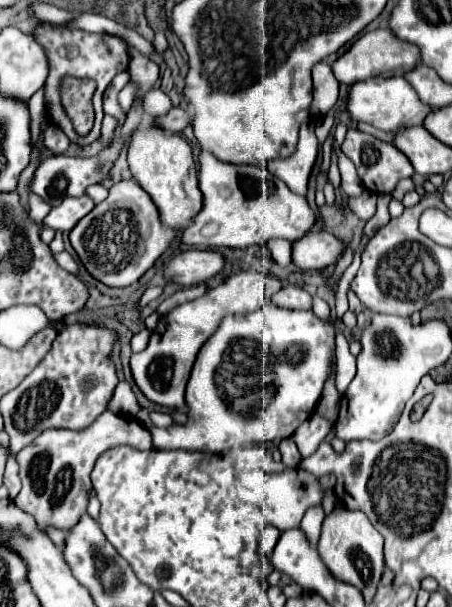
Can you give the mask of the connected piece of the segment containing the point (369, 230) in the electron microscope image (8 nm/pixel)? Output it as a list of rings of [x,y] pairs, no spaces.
[[[391,194],[378,195],[377,209],[375,215],[367,221],[363,233],[368,239],[371,239],[374,234],[390,221],[390,214],[388,211]]]

